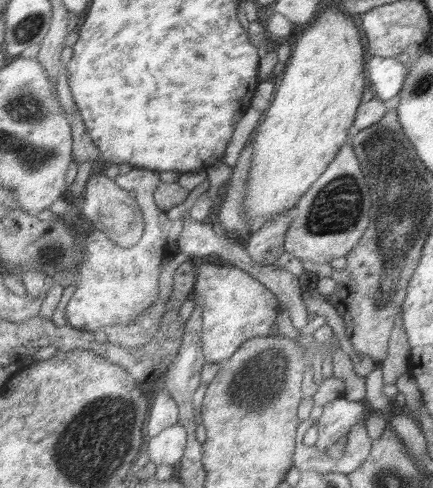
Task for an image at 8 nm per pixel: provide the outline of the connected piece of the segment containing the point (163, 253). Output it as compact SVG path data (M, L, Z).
M132 167L128 173L118 175L114 183L120 189L134 193L134 203L142 215L144 231L138 243L128 249L120 247L118 239L112 237L108 231L98 231L96 227L88 231L82 249L86 251L86 259L82 265L78 265L80 285L74 287L76 291L66 305L66 321L74 329L90 333L98 333L102 327L112 323L132 323L140 317L142 311L154 305L160 293L160 271L172 259L172 255L178 253L178 235L184 231L180 219L176 219L174 223L168 221L166 213L154 205L154 189L160 183L160 175L156 171Z

